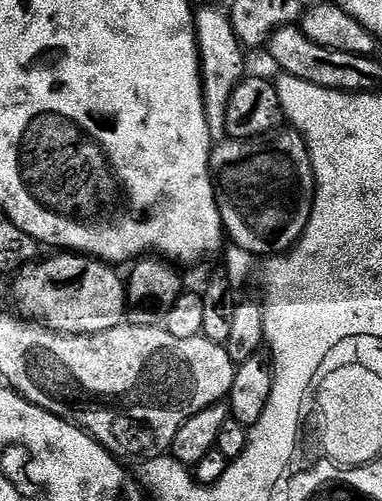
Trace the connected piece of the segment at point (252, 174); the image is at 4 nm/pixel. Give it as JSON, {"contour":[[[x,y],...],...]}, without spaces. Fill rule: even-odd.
{"contour":[[[295,128],[277,129],[257,138],[228,138],[213,149],[210,168],[216,186],[216,203],[222,216],[224,233],[249,255],[279,256],[292,249],[304,235],[316,199],[316,173],[312,171],[312,156],[308,145]]]}

